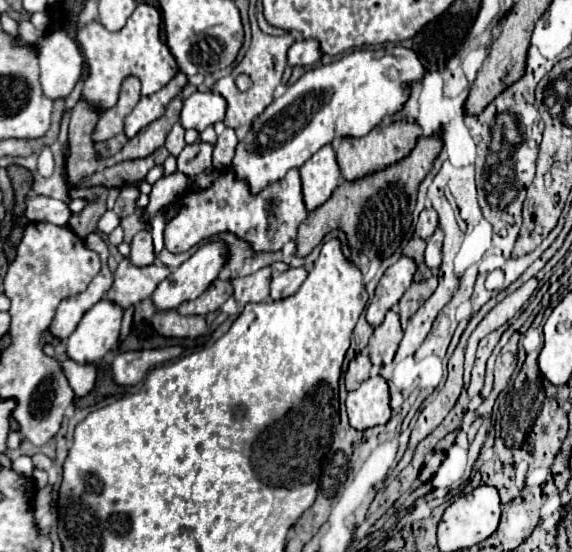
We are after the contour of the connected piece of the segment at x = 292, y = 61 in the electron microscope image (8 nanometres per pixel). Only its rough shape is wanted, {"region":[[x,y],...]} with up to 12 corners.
{"region":[[304,38],[288,50],[290,66],[308,66],[320,60],[320,44]]}

